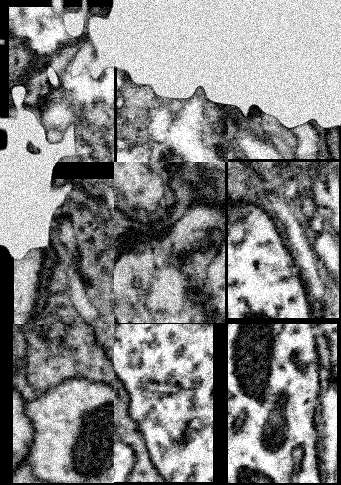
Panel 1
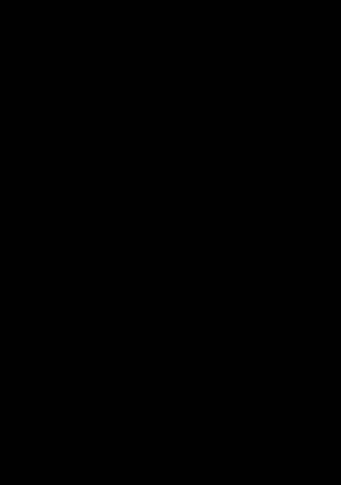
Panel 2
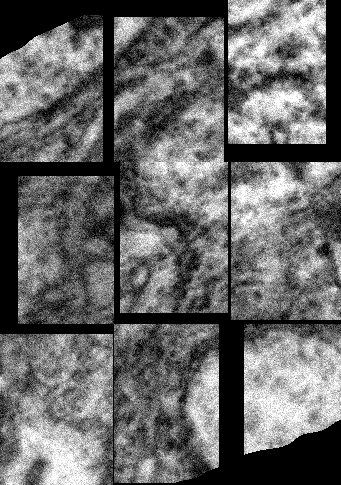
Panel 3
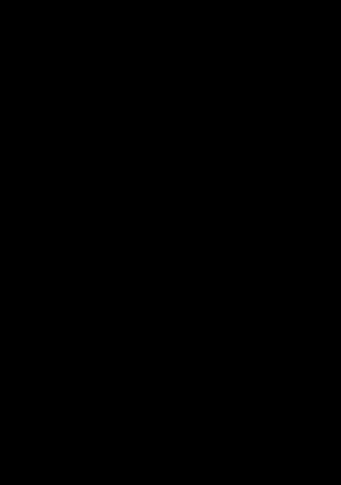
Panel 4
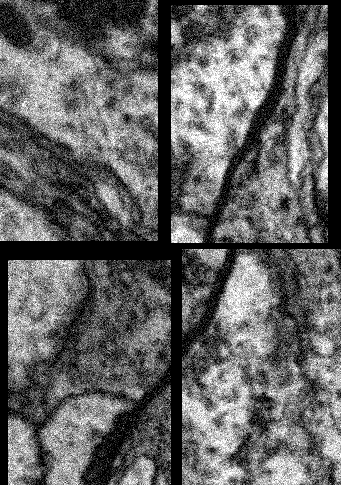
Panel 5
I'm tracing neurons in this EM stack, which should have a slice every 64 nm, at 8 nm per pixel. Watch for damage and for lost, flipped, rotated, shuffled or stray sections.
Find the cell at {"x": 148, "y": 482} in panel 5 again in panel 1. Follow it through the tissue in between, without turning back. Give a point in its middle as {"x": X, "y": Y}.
{"x": 114, "y": 466}

